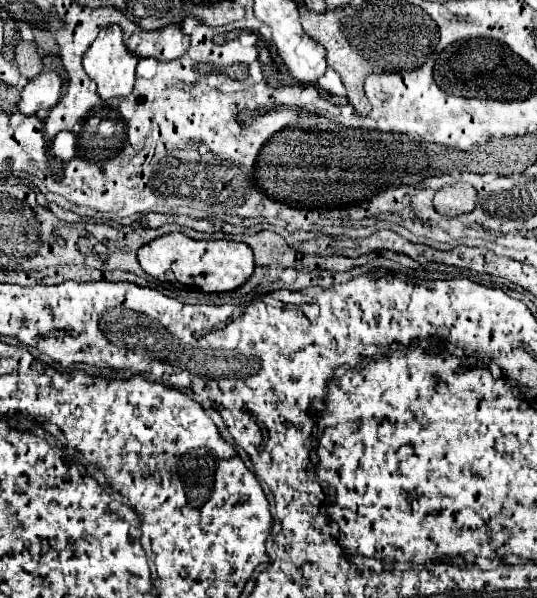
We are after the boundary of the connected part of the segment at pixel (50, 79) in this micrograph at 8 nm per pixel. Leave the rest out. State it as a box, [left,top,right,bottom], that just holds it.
[18,71,62,115]

